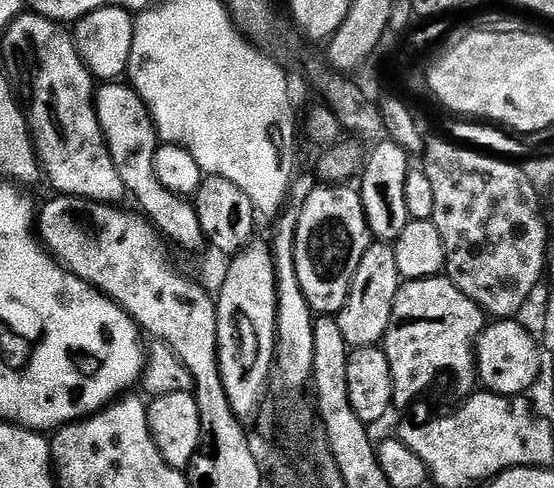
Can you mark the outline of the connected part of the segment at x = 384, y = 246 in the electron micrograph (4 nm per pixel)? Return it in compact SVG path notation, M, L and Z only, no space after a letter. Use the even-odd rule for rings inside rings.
M372 242L369 249L365 249L365 257L361 257L361 265L357 265L357 273L351 282L349 289L349 297L345 301L345 305L338 313L339 324L341 325L341 333L345 333L345 341L347 346L354 349L357 347L373 347L382 344L384 335L389 329L389 321L393 313L393 301L397 297L401 286L401 276L397 269L397 261L395 260L395 248L392 244Z

